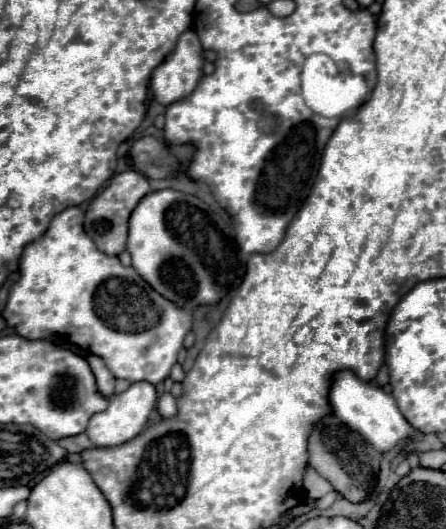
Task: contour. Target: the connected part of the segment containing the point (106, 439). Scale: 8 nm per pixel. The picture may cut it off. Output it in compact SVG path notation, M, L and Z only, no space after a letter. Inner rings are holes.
M134 382L128 390L116 394L110 400L110 404L108 404L108 408L104 412L98 412L96 416L90 418L88 428L86 428L88 438L98 448L120 446L120 444L128 442L128 440L136 438L144 430L144 426L148 422L148 416L150 416L150 412L156 406L156 400L158 400L158 392L156 392L154 384L150 384L150 382Z

